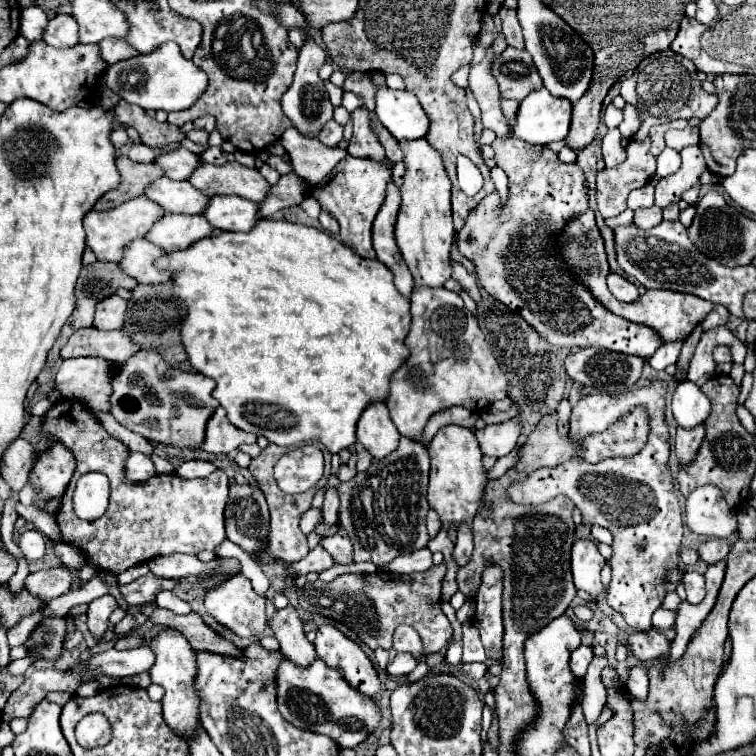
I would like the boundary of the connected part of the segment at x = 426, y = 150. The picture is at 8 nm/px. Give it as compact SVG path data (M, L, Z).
M426 139L400 141L404 151L404 185L402 185L402 207L396 221L396 241L408 263L414 283L418 287L442 287L452 275L450 245L454 237L452 211L450 211L450 179L444 171L440 153L428 145Z

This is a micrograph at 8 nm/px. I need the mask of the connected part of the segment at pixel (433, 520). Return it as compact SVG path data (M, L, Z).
M428 511L428 521L426 521L426 525L428 525L428 537L430 539L434 539L436 535L438 535L438 531L442 529L442 525L440 525L440 519L438 519L438 515L436 515L436 511Z

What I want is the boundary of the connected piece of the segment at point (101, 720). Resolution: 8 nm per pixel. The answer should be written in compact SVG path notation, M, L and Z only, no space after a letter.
M101 713L86 715L76 726L76 741L84 749L102 747L112 737L111 725L108 719Z

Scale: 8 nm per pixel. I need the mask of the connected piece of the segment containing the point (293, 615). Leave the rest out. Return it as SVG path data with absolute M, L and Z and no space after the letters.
M294 607L278 609L270 621L270 629L280 641L280 651L284 657L298 667L308 667L308 663L318 657L314 645L306 639L304 623Z

